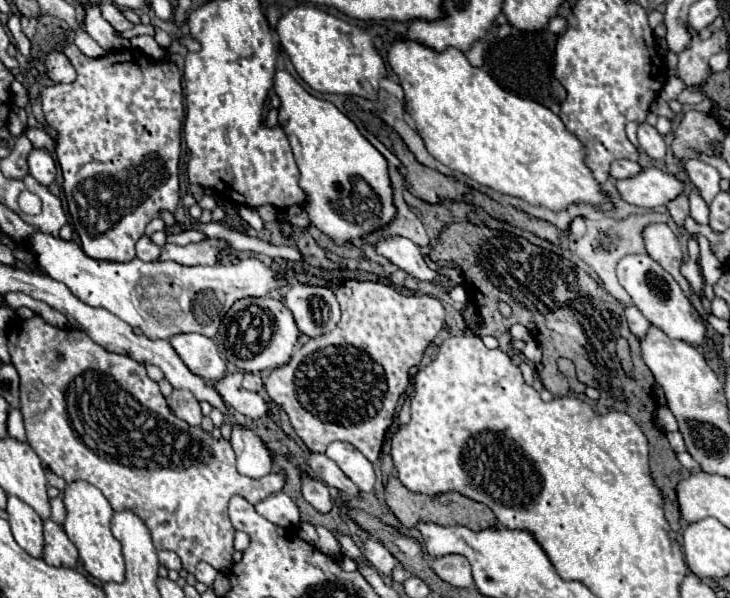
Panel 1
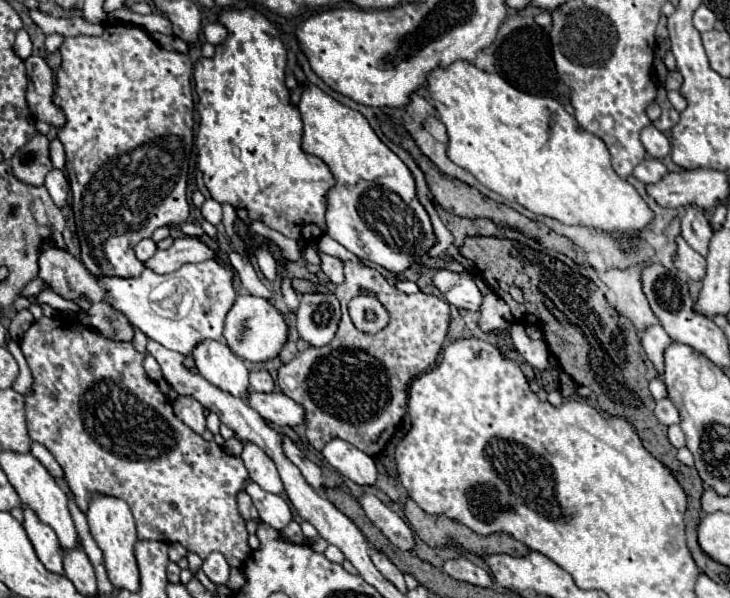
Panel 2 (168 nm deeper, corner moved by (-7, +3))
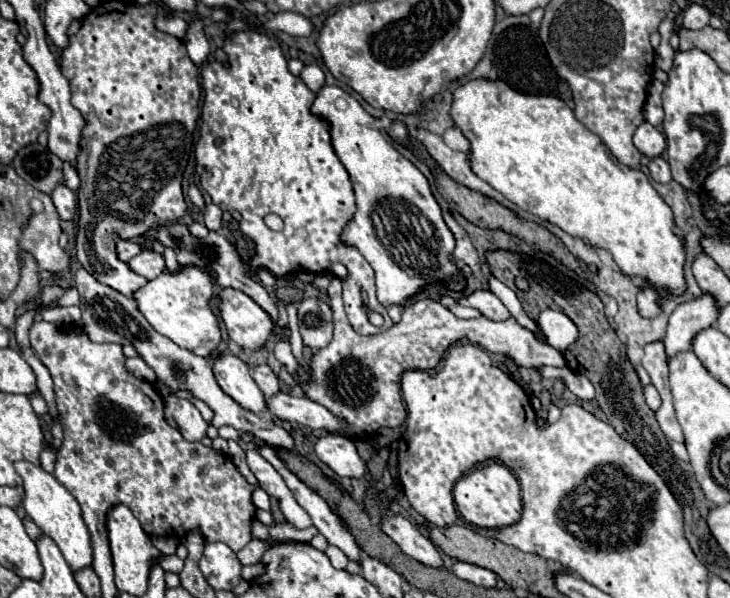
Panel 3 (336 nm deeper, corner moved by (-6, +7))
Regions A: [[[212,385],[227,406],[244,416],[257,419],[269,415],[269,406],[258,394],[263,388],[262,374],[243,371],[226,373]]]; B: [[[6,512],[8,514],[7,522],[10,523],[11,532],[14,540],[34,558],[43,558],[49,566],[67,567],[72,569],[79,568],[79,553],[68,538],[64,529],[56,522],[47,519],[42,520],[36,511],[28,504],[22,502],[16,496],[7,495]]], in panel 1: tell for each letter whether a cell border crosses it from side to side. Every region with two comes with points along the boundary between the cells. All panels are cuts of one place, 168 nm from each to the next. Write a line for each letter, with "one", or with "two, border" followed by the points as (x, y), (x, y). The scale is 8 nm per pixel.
A: two, border (243, 373), (241, 385), (245, 389), (250, 389), (257, 393)
B: two, border (43, 520), (42, 539), (42, 557)

